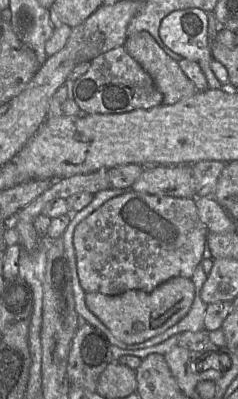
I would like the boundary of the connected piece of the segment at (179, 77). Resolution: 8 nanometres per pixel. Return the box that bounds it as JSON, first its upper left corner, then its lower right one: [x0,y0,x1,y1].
[124,31,197,105]

